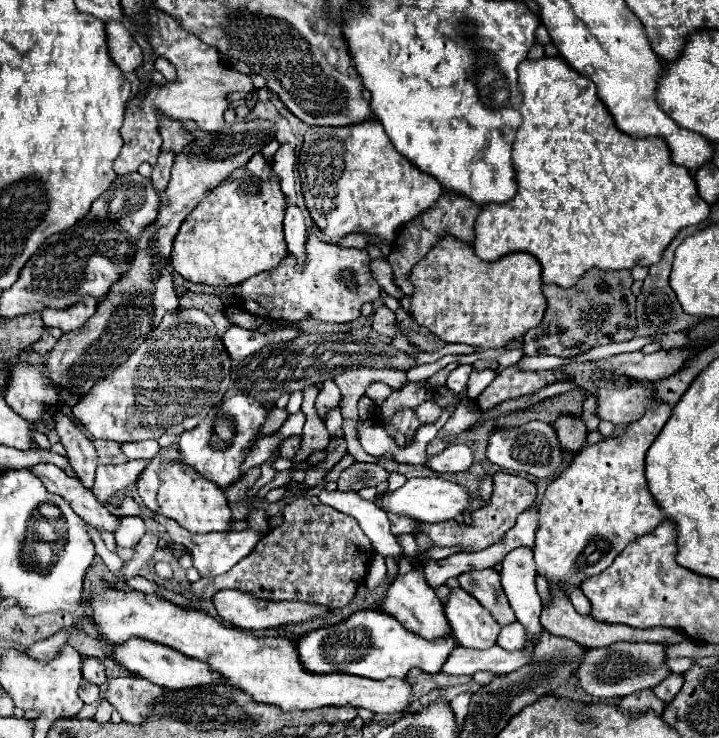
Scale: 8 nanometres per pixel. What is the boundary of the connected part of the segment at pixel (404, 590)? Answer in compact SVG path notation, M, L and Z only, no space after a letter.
M412 566L412 570L400 578L396 578L384 598L384 606L382 610L394 618L398 618L398 622L402 622L402 626L406 626L410 632L418 634L420 638L428 638L428 640L438 640L438 638L446 638L452 636L450 624L446 620L444 614L444 606L440 602L440 598L434 594L434 590L430 586L426 586L426 582L422 582L422 570L418 570L416 566Z

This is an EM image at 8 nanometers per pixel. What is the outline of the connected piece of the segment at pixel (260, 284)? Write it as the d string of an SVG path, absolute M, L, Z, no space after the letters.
M308 236L306 252L308 260L304 270L296 270L296 260L286 256L282 266L276 270L262 272L232 288L234 294L244 300L244 308L262 318L286 322L298 322L310 316L320 322L342 324L356 320L360 316L362 304L376 302L380 298L380 286L370 272L370 256L366 250L338 248Z

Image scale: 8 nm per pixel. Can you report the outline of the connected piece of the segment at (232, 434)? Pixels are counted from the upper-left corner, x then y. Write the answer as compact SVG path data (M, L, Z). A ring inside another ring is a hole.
M238 394L228 398L224 404L212 408L206 420L200 422L194 430L186 430L180 436L180 444L178 444L180 464L184 468L188 466L190 470L196 470L202 478L218 484L220 488L234 484L242 476L240 464L256 444L258 428L264 424L264 418L266 418L266 410L252 396Z

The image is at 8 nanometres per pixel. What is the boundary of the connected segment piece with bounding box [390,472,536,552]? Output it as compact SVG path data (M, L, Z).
M496 474L494 476L494 492L492 492L492 502L486 504L484 508L472 512L472 524L458 524L456 520L446 520L442 524L418 524L414 520L402 520L402 516L390 516L392 522L392 532L396 536L400 534L414 534L414 532L426 532L434 546L462 546L464 552L480 552L488 548L494 542L500 542L504 534L514 526L518 514L528 510L534 504L536 498L536 486L520 476L512 474Z

